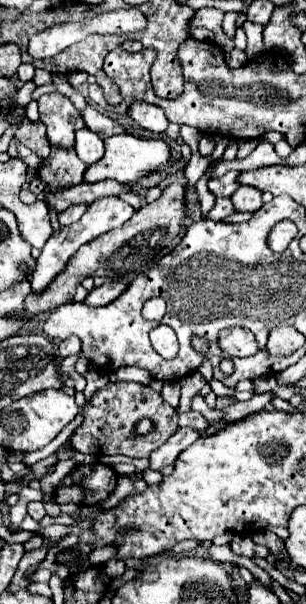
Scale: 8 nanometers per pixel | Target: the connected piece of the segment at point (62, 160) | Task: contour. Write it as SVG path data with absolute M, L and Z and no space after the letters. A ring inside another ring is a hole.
M51 147L49 163L39 171L39 181L45 185L47 193L53 193L63 187L83 183L83 173L87 165L79 161L73 149L57 149Z

